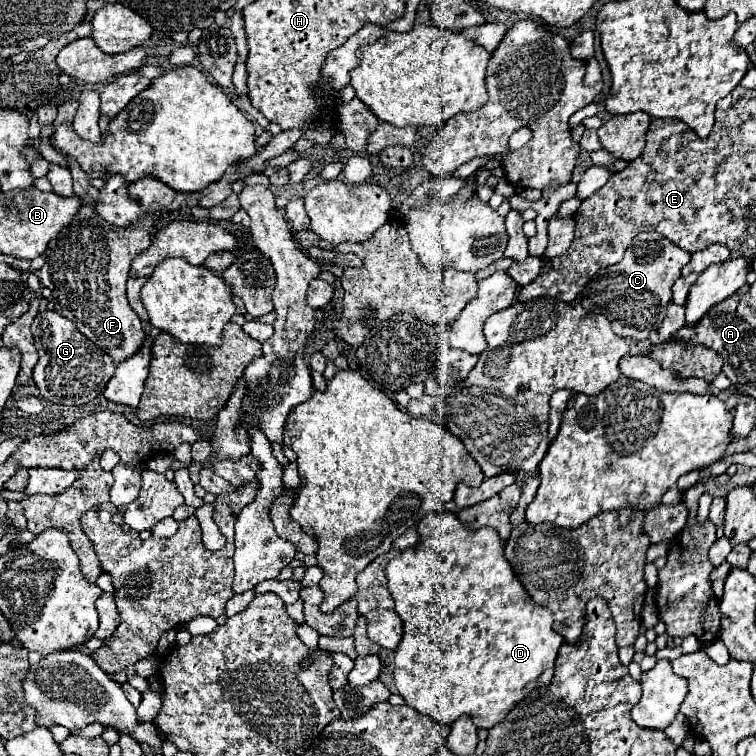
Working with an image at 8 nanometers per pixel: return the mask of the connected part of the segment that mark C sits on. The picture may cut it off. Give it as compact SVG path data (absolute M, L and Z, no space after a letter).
M640 232L632 240L632 244L626 248L624 258L618 264L612 264L604 270L598 270L592 276L592 280L586 284L586 288L580 296L580 304L588 312L604 314L612 322L612 330L618 336L646 340L650 336L650 332L658 330L658 326L662 324L662 318L666 316L666 308L672 302L670 288L680 278L680 270L688 264L688 260L690 260L690 254L684 252L682 248L674 246L672 242L668 242L668 238L664 238L662 234L658 234L658 232Z

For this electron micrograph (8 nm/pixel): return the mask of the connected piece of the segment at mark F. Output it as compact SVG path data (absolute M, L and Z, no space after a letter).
M78 214L76 220L70 226L66 226L48 244L48 248L44 252L46 262L38 274L40 282L44 276L44 286L48 286L52 290L54 310L60 312L62 316L70 318L76 324L76 328L88 340L92 340L98 348L102 348L116 364L134 356L148 338L144 332L142 320L138 318L138 314L130 308L130 304L126 300L126 280L128 280L128 272L130 272L130 262L134 260L134 256L142 254L152 242L150 240L150 226L152 226L150 220L140 220L140 222L134 222L130 226L118 228L108 225L106 221L96 220L96 217L82 221L82 216Z

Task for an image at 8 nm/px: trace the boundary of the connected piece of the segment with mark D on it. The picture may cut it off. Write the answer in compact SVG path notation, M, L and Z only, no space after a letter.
M444 510L444 512L432 512L426 518L422 518L420 524L416 526L416 532L418 532L418 542L414 546L410 546L410 550L404 550L394 560L390 560L386 570L384 570L386 578L388 578L388 590L390 590L394 604L396 604L394 610L398 612L398 616L404 622L404 638L398 644L396 658L394 658L396 688L408 706L418 710L420 714L432 716L440 724L452 724L458 716L468 714L478 728L492 728L510 712L510 708L516 706L516 702L526 698L526 694L530 694L534 688L550 682L552 670L554 670L554 660L556 660L558 648L564 644L564 638L552 630L552 622L554 622L552 612L544 610L542 606L532 602L532 598L528 596L528 592L524 590L524 586L516 578L512 566L508 564L508 560L504 556L504 544L502 544L496 530L492 530L488 526L478 528L478 530L470 530L458 520L456 512Z

